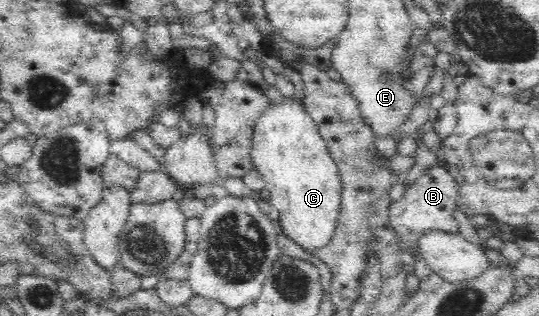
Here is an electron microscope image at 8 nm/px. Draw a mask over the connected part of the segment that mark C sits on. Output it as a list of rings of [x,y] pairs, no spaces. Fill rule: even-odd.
[[[289,97],[281,103],[272,103],[270,100],[270,105],[253,123],[250,157],[254,170],[257,170],[265,180],[266,189],[270,193],[268,201],[280,211],[280,225],[283,232],[297,240],[297,243],[306,250],[327,244],[329,238],[333,236],[340,213],[342,177],[324,137],[320,135],[317,122],[313,120],[305,105]]]

